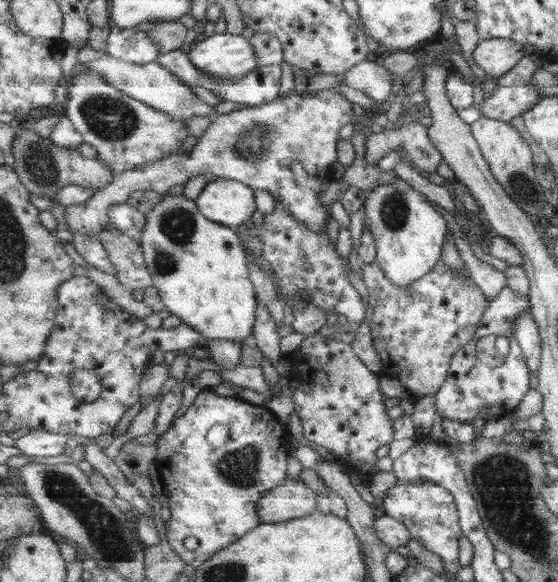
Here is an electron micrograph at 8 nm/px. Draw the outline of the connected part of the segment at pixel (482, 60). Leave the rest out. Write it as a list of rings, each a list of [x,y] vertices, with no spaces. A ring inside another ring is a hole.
[[[484,40],[474,52],[473,59],[487,76],[497,79],[517,66],[517,61],[524,56],[523,50],[524,46],[517,41]]]

